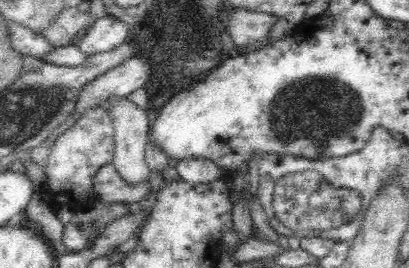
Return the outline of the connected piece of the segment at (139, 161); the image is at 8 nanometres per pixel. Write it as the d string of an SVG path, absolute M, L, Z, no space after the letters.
M111 97L112 109L109 112L113 118L114 127L114 158L113 165L119 172L121 179L131 187L149 181L150 169L145 159L148 143L149 122L147 112L126 97Z

